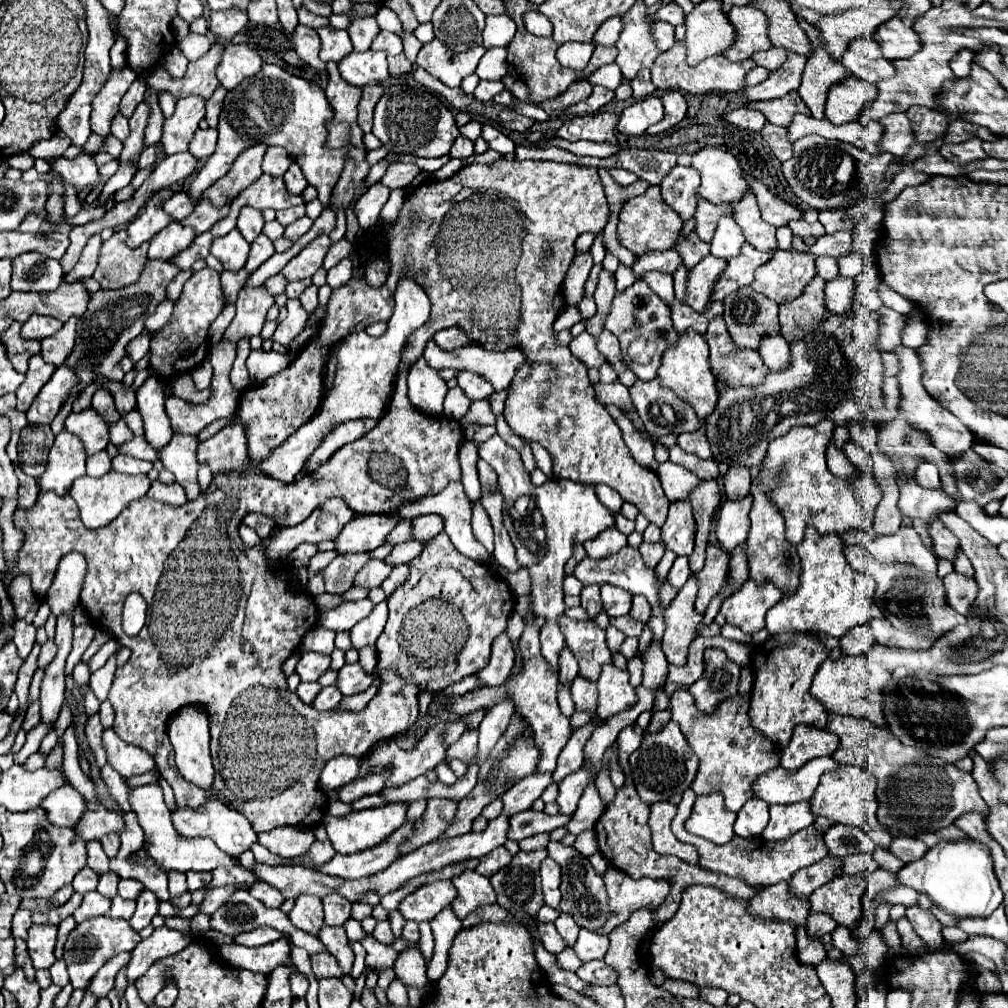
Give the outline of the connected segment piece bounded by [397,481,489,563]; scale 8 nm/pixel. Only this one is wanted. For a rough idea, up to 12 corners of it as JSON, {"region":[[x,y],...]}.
{"region":[[461,481],[441,493],[407,501],[399,517],[437,513],[459,553],[487,563],[487,549],[473,537],[471,503]]}

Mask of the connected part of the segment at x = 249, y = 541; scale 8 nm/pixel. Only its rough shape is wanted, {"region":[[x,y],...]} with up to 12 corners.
{"region":[[239,525],[239,535],[247,547],[257,545],[259,537],[247,525]]}

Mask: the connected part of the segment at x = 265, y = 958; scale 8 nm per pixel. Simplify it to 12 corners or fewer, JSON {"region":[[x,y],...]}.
{"region":[[287,939],[255,949],[237,943],[219,947],[227,963],[271,973],[291,965]]}

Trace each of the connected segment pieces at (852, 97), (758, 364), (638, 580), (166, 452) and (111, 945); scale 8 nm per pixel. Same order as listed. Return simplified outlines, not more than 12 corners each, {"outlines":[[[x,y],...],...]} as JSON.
{"outlines":[[[859,77],[833,85],[827,119],[833,125],[857,121],[877,97]],[[723,317],[709,323],[709,367],[717,383],[759,387],[769,367],[737,347]],[[625,545],[603,559],[585,557],[575,567],[583,585],[611,583],[643,595],[661,643],[663,581],[645,565],[639,549]],[[175,433],[161,449],[161,463],[193,501],[197,437]],[[107,915],[79,923],[63,959],[73,987],[141,935],[127,919]]]}

